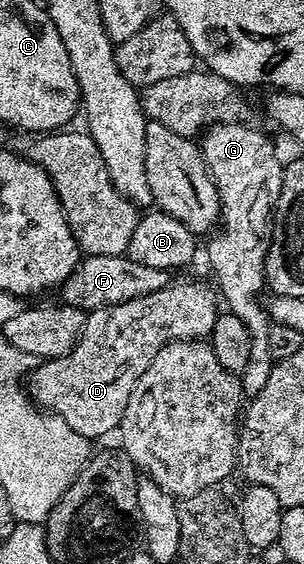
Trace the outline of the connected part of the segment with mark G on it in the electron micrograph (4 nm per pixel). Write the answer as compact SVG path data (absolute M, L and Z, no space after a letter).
M215 123L203 132L198 143L204 154L204 164L220 194L220 222L208 243L208 263L212 266L215 286L223 302L224 299L228 302L227 310L250 329L250 361L246 361L246 369L238 373L243 394L248 397L263 389L272 372L273 359L267 348L270 320L267 310L256 304L256 298L266 287L264 258L268 252L270 220L274 197L280 191L284 176L282 159L276 156L275 145L252 126L248 123Z

